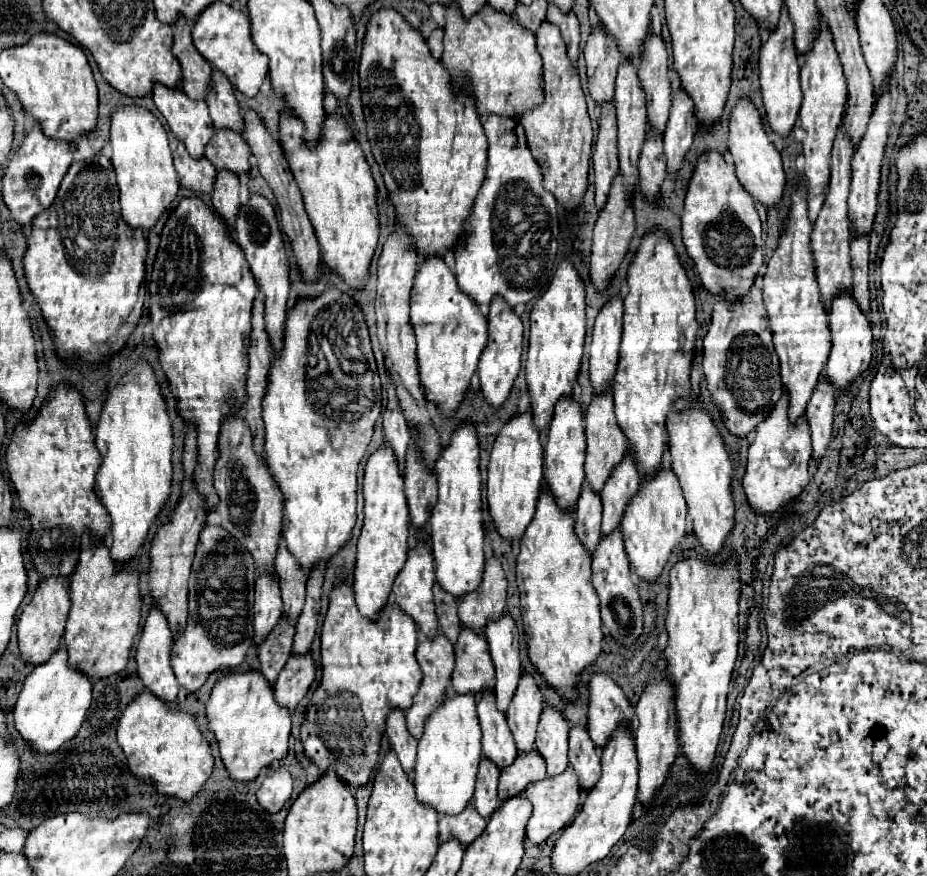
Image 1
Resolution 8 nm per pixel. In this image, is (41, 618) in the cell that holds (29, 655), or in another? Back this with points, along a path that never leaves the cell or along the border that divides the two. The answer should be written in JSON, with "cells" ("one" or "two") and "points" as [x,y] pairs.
{"cells":"one","points":[[28,649]]}

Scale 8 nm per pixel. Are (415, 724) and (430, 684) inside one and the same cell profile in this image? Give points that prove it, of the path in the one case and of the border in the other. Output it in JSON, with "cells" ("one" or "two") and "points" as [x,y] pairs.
{"cells":"one","points":[[425,705]]}

